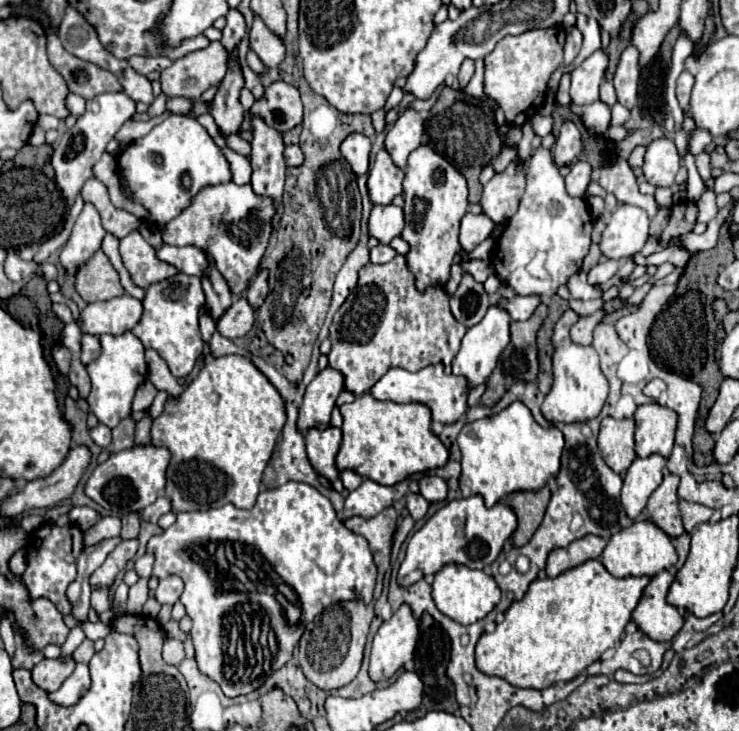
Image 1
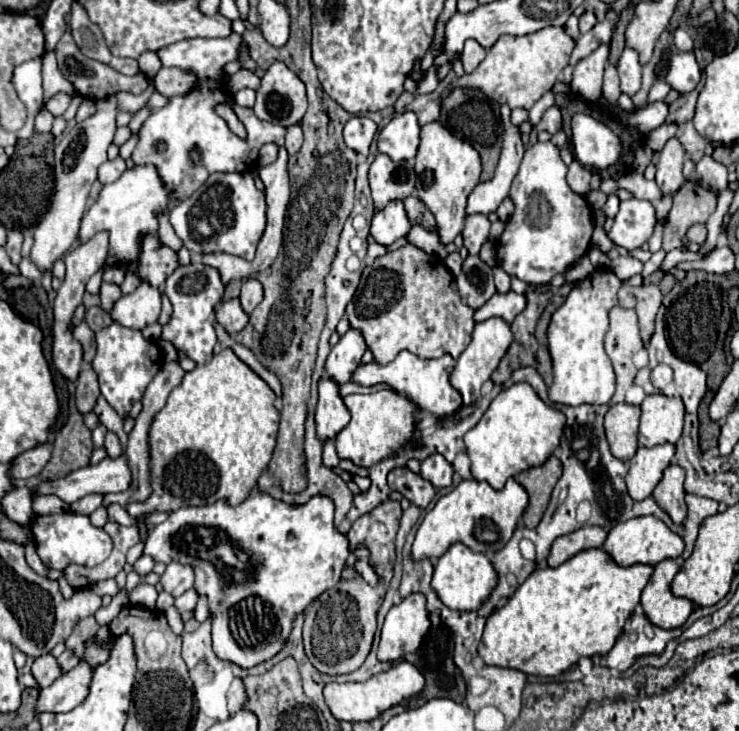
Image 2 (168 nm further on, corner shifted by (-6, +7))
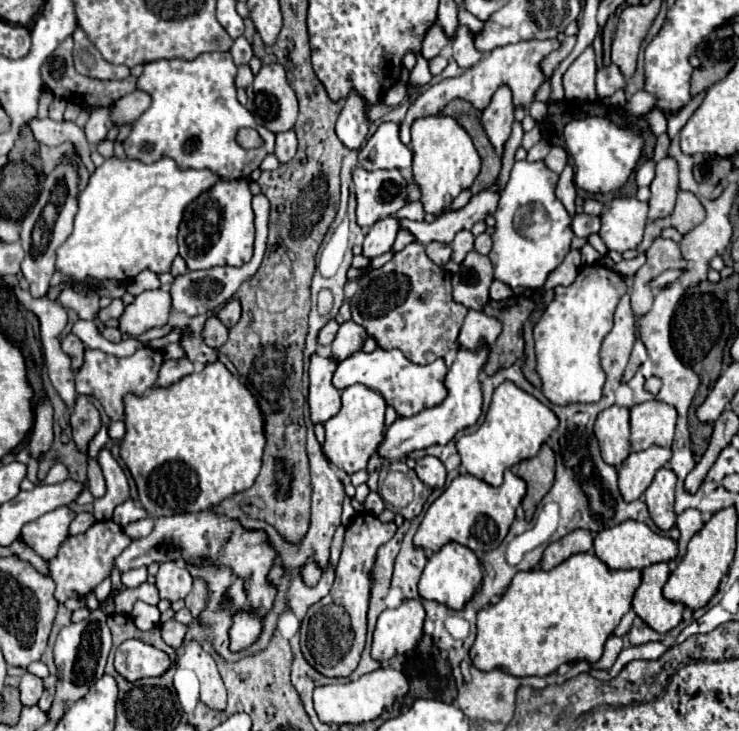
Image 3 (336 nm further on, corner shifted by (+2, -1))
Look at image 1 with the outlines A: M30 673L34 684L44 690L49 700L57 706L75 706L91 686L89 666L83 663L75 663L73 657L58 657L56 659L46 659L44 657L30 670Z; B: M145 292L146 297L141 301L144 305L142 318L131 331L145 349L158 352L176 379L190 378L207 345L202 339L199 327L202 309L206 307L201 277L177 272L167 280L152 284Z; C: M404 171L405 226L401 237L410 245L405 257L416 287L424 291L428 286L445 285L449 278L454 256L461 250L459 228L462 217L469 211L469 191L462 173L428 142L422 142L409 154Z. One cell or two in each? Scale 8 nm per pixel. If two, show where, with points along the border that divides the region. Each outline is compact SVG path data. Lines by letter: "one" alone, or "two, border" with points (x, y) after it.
A: two, border (75, 663), (64, 681), (55, 690), (47, 693)
B: one
C: one

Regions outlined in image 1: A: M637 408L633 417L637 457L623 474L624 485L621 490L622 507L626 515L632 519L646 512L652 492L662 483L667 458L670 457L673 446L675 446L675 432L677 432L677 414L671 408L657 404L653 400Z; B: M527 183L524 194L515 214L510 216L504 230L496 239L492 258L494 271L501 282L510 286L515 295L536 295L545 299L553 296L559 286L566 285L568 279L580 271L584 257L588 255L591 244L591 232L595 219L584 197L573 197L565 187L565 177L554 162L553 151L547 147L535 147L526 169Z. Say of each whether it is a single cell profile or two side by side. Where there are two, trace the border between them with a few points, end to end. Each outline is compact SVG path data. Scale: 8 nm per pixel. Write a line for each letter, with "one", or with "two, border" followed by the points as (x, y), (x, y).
A: two, border (637, 457), (659, 453), (666, 458)
B: one

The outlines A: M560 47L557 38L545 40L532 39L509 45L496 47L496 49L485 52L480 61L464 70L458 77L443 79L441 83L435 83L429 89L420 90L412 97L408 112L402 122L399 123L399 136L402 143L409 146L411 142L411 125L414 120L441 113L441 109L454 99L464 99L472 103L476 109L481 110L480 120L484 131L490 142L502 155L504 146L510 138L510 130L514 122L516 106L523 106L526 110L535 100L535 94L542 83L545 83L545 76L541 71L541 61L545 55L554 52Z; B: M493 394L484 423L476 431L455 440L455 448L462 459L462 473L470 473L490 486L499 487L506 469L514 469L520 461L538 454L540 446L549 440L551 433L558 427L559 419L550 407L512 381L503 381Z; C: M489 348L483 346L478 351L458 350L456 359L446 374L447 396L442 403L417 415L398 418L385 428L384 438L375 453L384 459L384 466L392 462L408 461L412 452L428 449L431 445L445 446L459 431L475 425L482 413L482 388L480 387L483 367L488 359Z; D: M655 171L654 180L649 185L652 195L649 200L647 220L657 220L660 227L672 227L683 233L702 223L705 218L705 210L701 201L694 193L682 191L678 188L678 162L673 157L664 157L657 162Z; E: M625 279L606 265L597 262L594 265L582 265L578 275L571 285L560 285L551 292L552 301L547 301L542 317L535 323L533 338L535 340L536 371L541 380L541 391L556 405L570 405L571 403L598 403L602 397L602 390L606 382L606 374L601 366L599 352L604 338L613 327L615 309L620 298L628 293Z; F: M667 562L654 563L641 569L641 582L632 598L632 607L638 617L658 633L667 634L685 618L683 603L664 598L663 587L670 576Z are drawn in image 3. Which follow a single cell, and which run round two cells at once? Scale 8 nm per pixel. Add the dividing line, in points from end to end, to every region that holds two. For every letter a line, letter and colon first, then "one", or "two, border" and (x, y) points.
A: two, border (515, 106), (511, 91), (502, 84), (481, 110)
B: one
C: one
D: two, border (679, 190), (676, 194), (673, 210), (667, 216), (657, 220)
E: one
F: one

